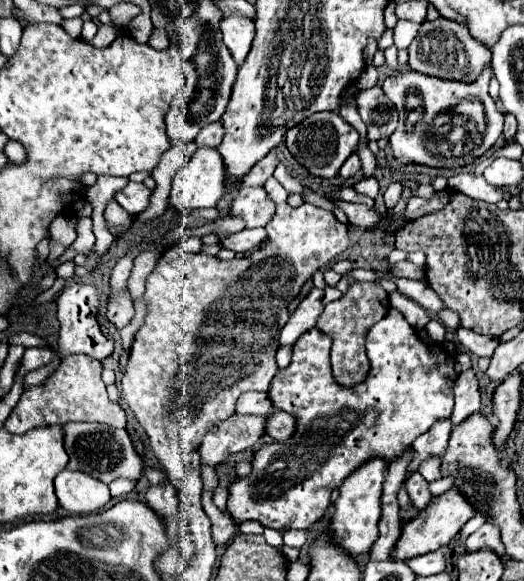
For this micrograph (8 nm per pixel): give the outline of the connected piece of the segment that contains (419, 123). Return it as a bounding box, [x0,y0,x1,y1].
[382,65,504,167]

